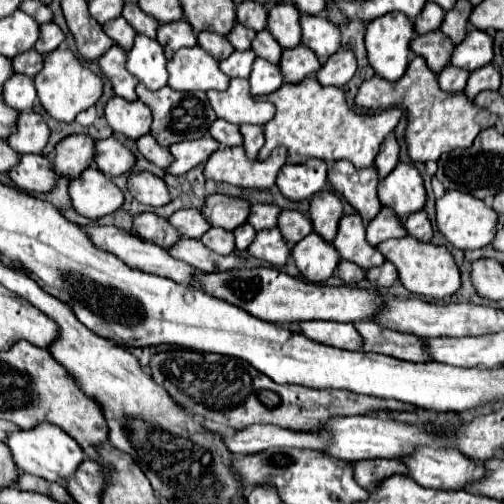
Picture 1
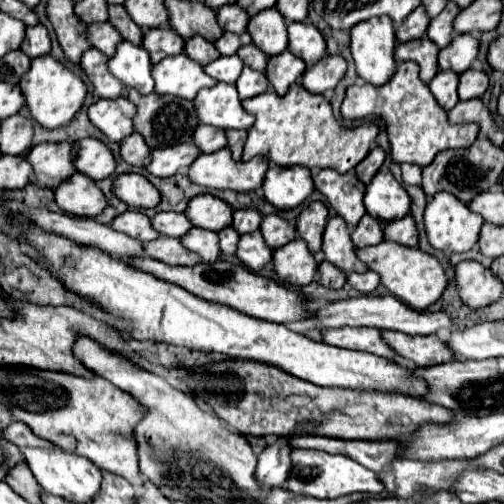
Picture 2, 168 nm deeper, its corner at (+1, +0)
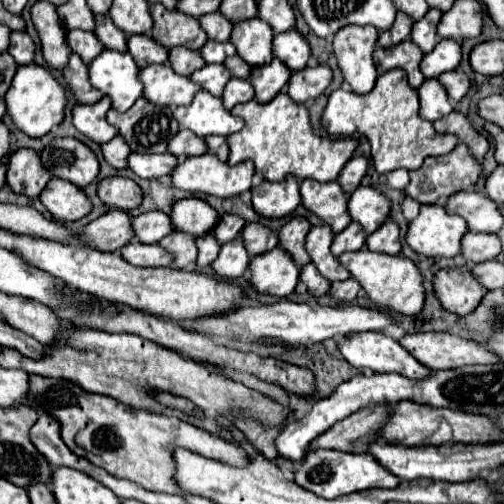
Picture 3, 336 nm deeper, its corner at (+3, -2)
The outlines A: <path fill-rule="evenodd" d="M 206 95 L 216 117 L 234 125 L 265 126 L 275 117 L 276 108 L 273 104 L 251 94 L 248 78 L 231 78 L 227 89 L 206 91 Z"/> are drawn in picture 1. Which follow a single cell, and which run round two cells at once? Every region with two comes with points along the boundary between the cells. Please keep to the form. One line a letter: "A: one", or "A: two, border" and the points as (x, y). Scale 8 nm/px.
A: one

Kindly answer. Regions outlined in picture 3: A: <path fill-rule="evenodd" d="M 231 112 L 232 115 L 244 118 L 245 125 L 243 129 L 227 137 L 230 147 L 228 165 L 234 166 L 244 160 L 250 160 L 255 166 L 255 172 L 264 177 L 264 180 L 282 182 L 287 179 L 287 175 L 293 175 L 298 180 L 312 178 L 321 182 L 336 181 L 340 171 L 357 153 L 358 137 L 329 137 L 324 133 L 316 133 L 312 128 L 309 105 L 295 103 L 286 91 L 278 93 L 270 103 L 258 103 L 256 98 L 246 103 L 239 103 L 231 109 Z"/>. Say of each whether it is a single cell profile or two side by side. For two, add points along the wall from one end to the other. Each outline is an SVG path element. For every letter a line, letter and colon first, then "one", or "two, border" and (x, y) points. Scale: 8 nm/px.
A: one

